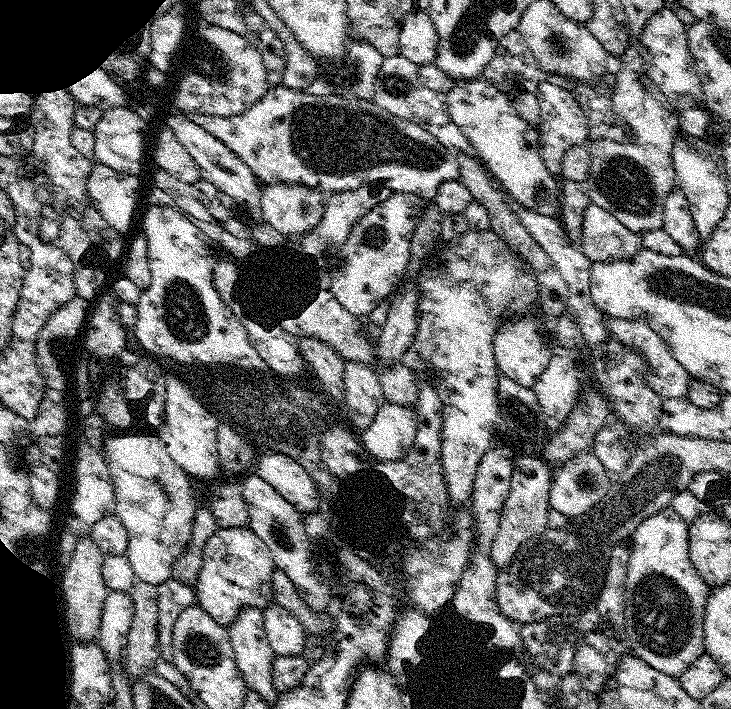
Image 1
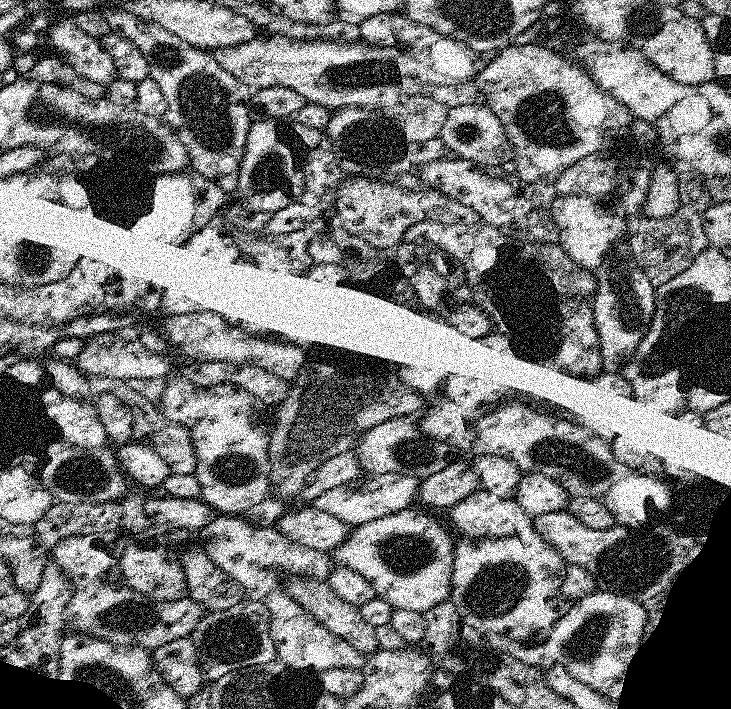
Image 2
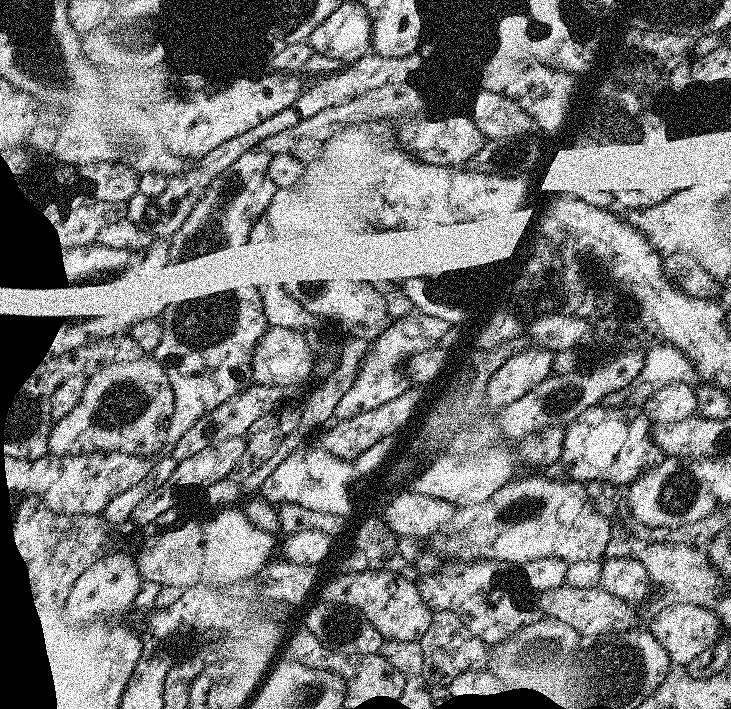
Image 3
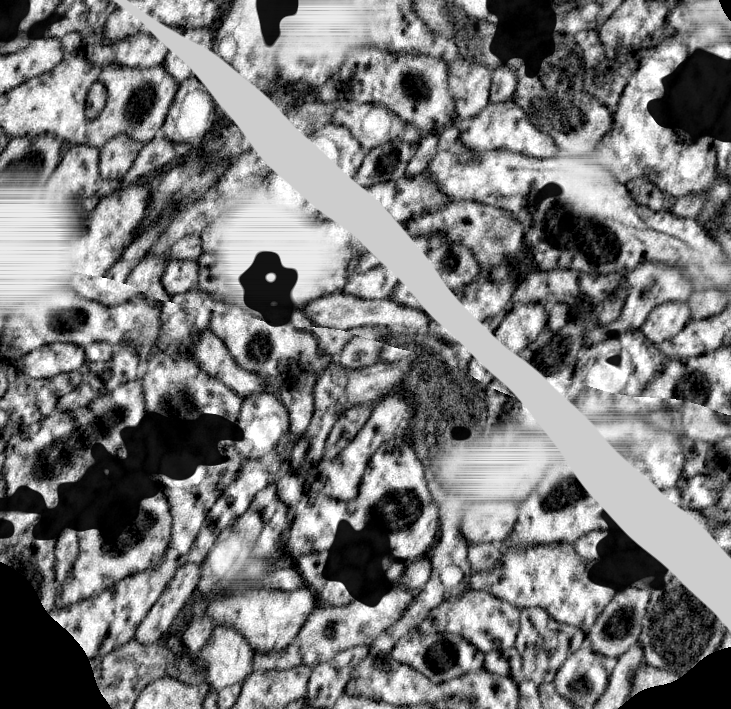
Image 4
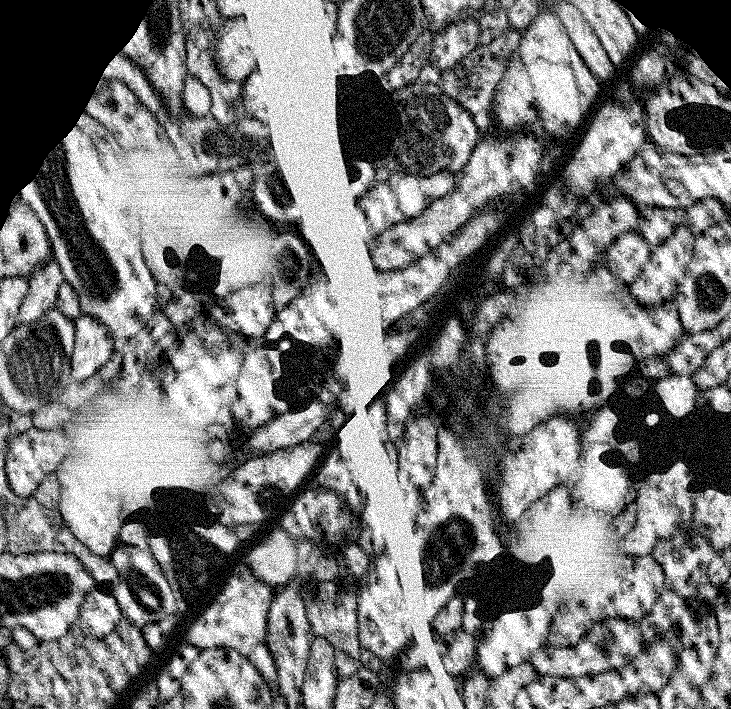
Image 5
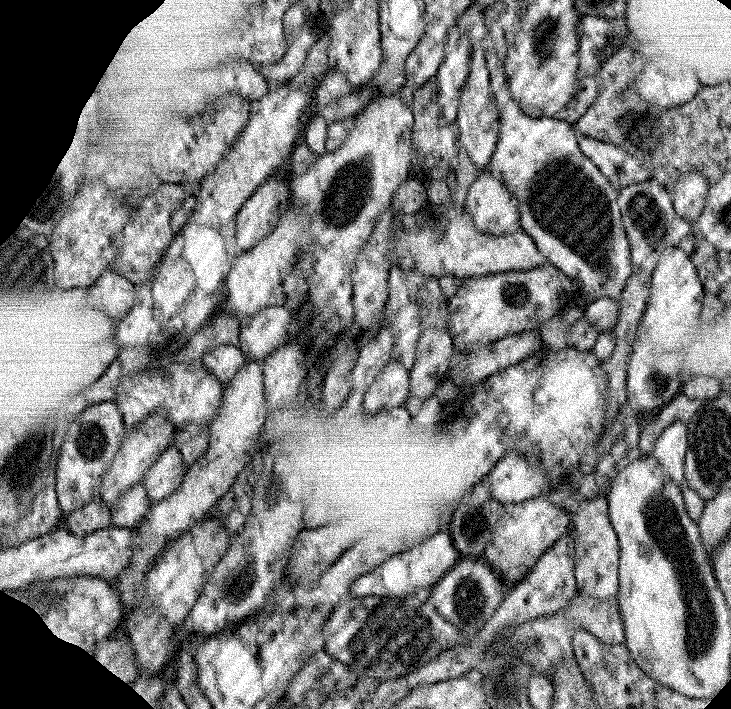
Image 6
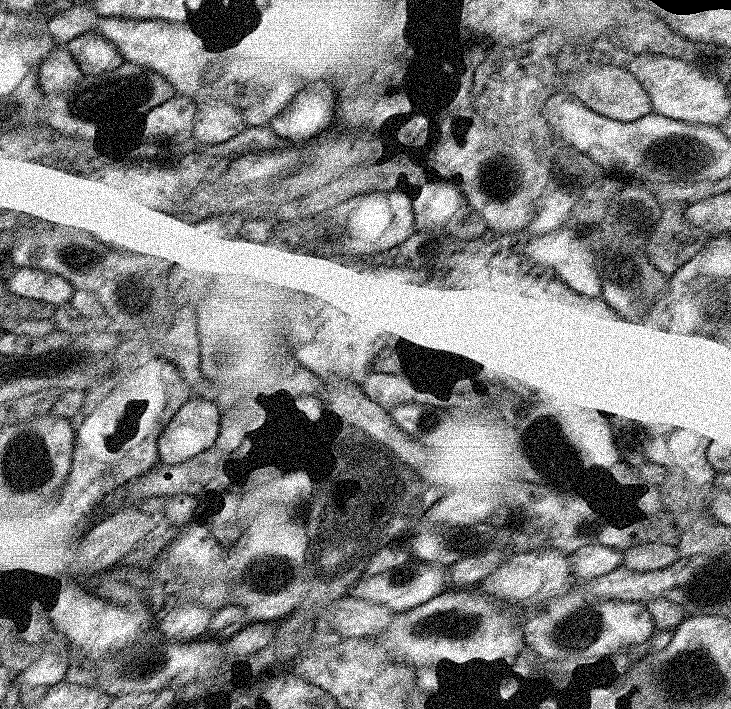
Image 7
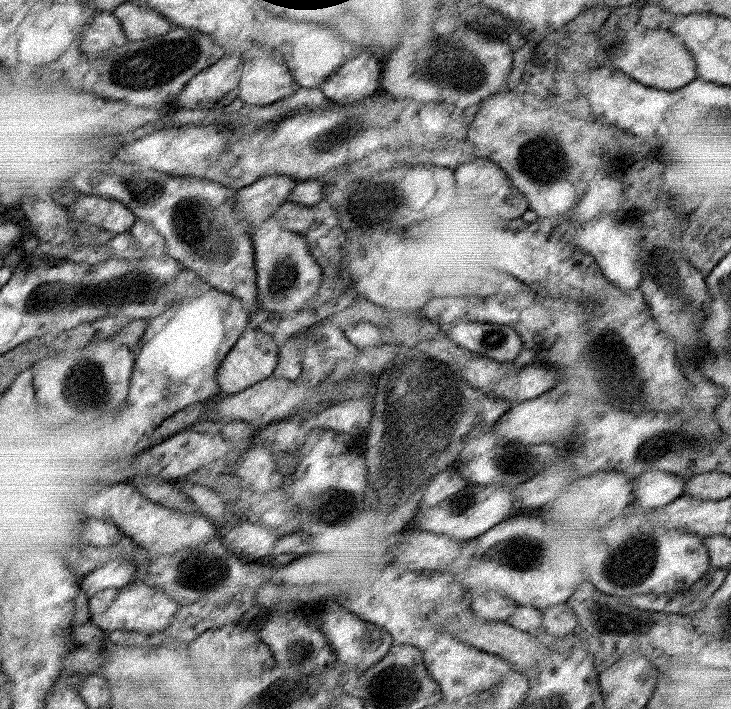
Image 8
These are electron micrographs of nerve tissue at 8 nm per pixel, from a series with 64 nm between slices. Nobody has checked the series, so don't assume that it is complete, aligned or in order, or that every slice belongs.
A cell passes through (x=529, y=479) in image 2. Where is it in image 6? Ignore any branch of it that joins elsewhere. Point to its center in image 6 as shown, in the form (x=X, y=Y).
(x=168, y=468)

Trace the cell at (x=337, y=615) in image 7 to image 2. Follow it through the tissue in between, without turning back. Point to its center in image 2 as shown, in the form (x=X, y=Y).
(x=309, y=528)

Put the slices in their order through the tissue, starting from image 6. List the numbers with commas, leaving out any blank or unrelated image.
6, 5, 1, 3, 4, 7, 8, 2

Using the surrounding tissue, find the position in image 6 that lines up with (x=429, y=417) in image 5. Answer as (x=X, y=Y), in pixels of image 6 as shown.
(x=358, y=329)

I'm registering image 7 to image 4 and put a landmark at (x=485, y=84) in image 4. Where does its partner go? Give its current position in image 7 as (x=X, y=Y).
(x=562, y=209)

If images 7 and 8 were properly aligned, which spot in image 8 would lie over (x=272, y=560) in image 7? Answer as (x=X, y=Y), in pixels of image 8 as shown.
(x=329, y=492)

